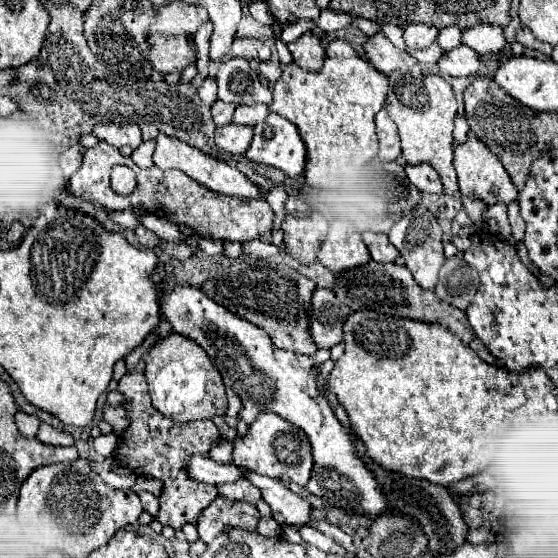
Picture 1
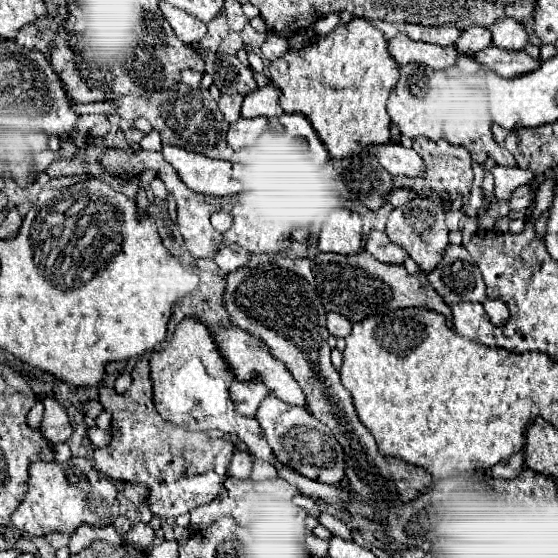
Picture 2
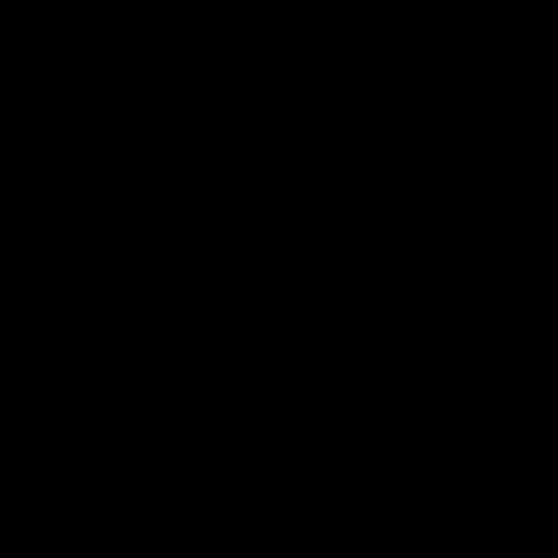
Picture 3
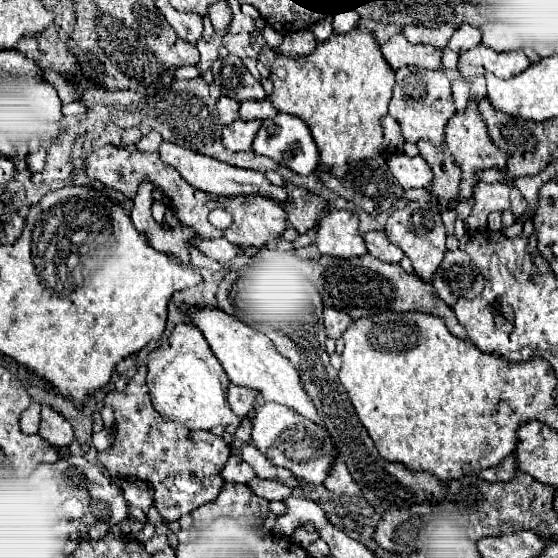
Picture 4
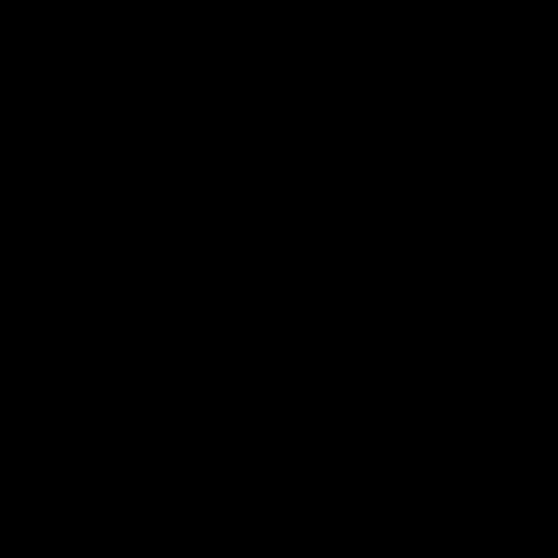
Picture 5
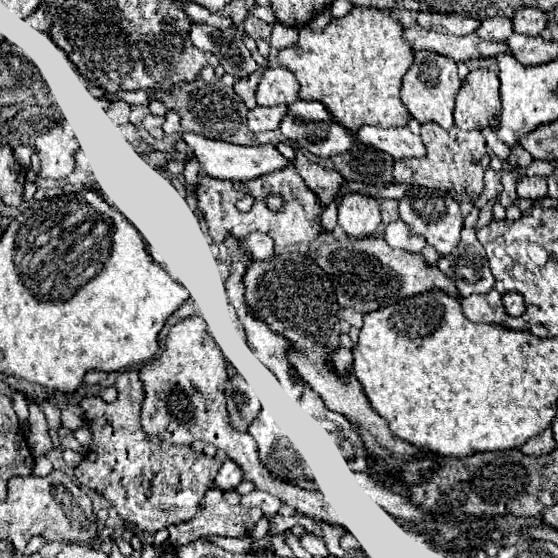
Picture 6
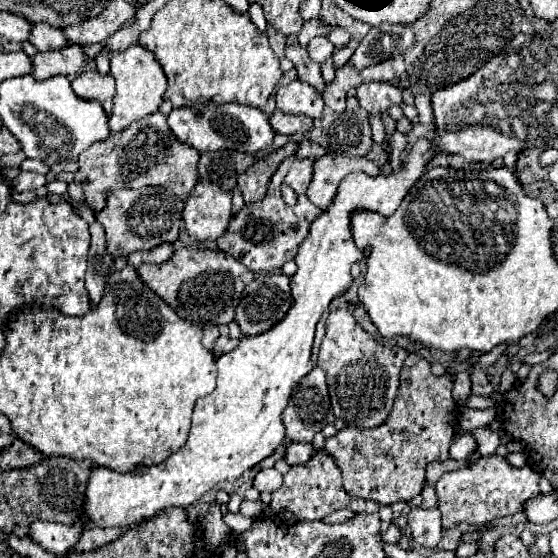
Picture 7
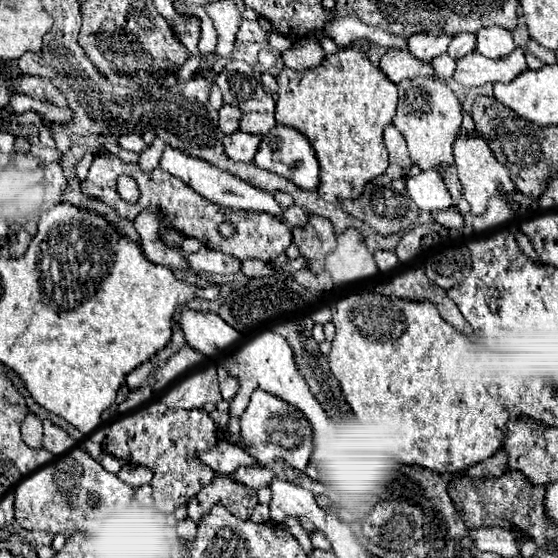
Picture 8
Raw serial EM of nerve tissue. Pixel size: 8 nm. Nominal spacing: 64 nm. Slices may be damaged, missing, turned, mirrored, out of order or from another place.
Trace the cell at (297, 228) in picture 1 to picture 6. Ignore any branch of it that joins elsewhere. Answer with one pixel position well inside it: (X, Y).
(325, 183)

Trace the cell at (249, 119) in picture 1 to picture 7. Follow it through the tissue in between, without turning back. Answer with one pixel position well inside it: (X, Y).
(299, 98)

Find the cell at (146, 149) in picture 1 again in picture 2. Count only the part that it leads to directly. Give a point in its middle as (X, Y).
(152, 142)

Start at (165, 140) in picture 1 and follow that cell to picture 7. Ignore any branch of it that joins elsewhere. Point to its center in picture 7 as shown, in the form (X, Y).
(327, 171)

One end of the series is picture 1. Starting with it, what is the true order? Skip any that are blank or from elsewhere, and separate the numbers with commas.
1, 8, 4, 2, 6, 7

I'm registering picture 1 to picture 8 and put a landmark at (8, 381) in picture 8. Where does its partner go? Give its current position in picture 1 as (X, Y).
(4, 374)

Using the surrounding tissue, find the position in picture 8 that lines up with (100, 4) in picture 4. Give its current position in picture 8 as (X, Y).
(101, 7)

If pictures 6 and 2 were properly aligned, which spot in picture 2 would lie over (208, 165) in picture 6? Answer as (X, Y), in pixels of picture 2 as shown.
(188, 182)

